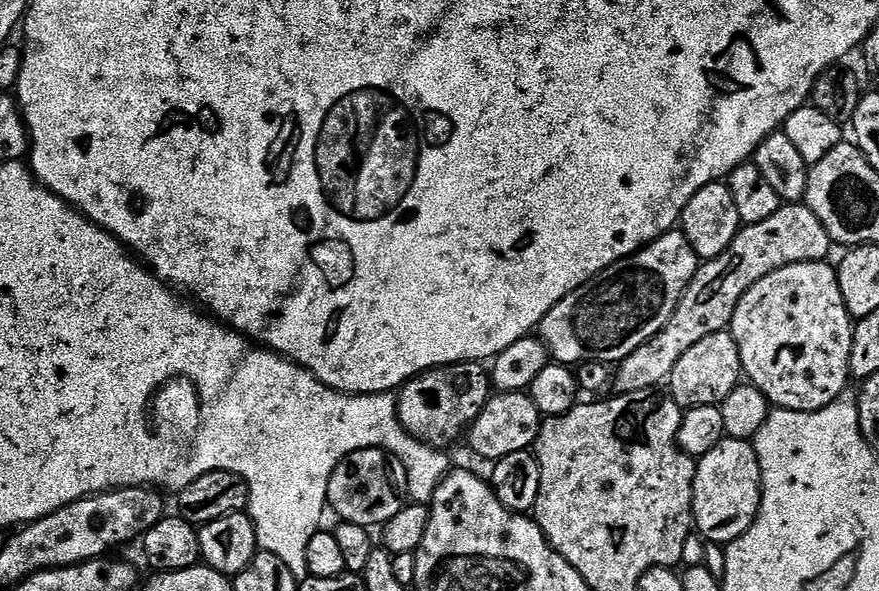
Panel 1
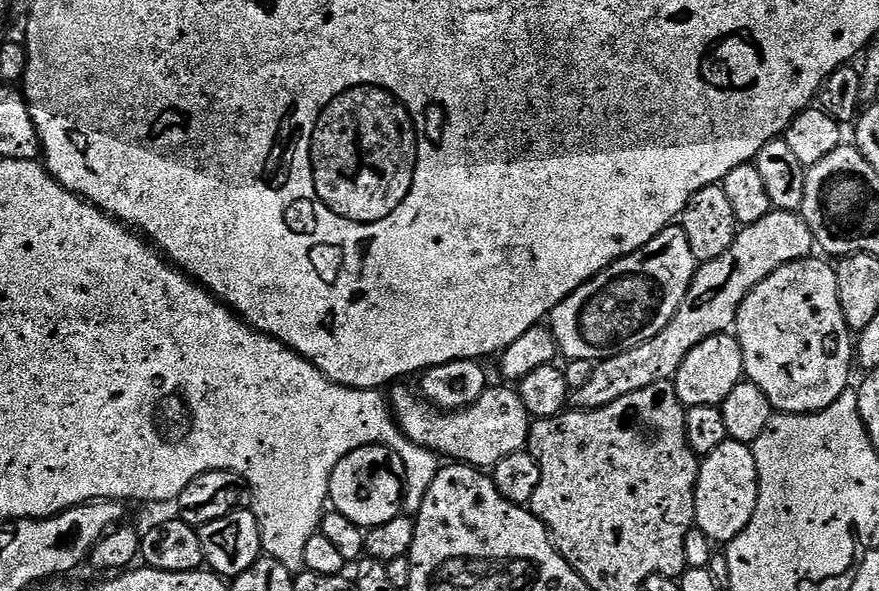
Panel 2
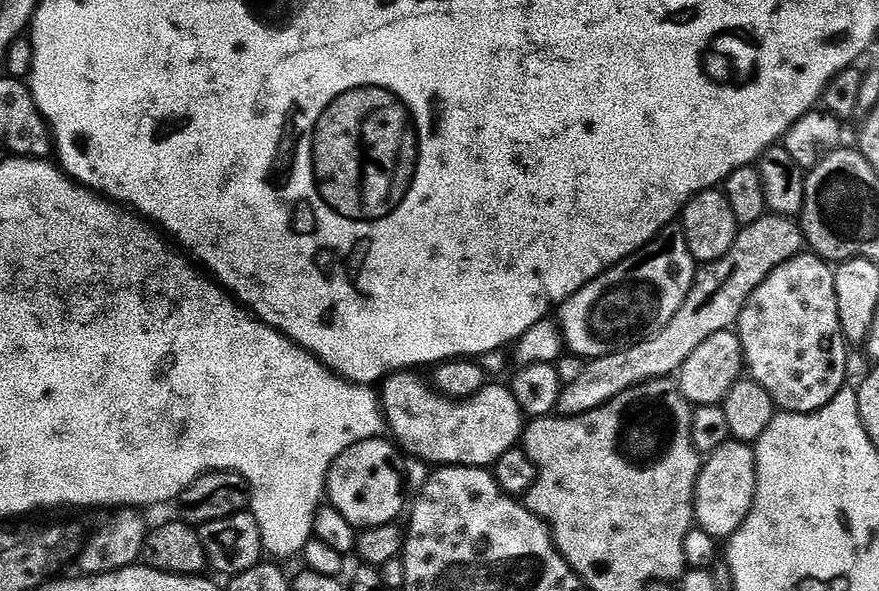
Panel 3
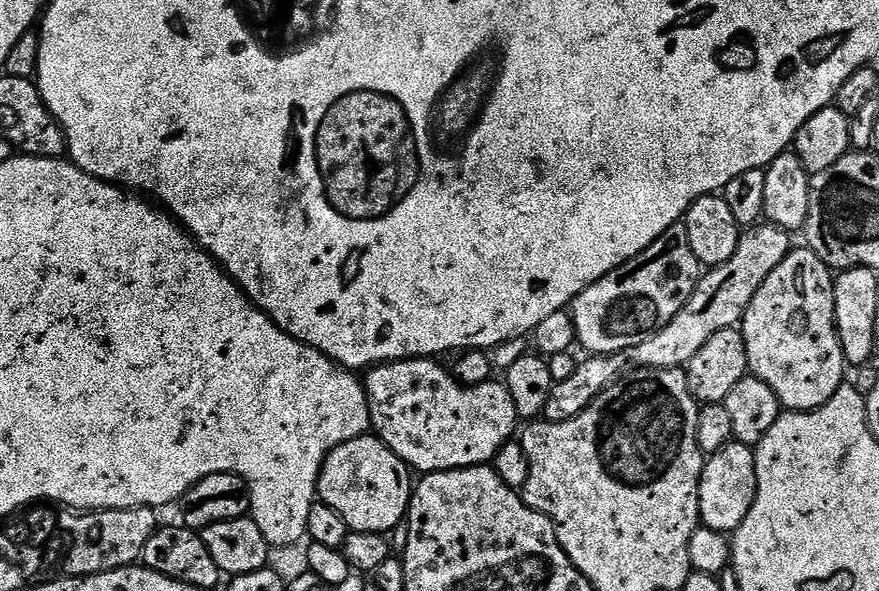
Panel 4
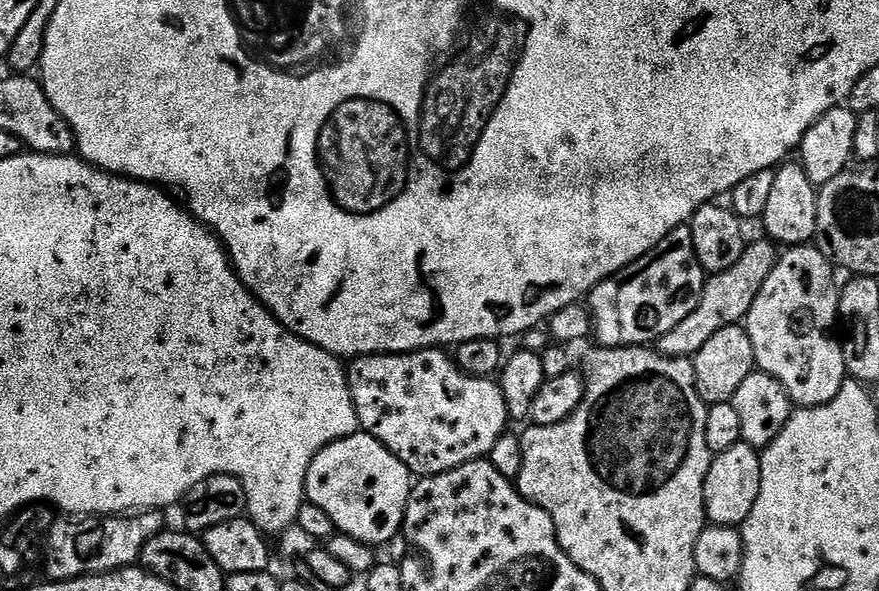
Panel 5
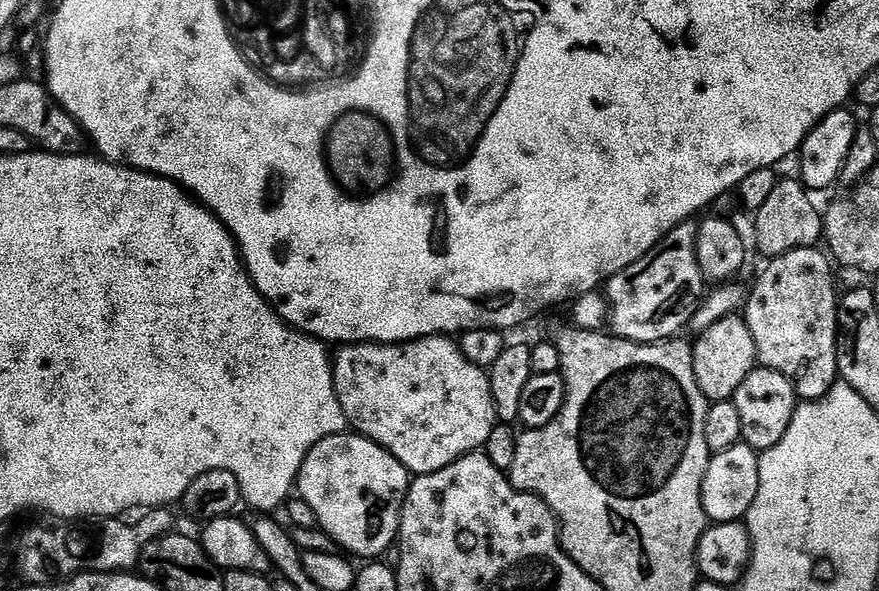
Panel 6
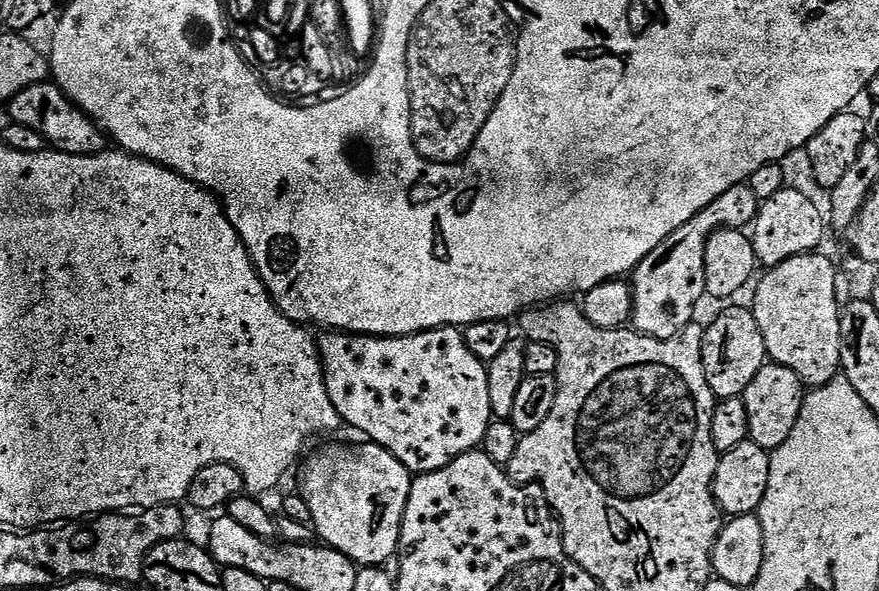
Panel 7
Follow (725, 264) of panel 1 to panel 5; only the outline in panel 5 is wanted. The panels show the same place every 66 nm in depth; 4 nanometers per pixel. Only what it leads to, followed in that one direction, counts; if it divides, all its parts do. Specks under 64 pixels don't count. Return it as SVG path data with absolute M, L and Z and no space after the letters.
M767 238L759 239L745 247L742 258L738 258L730 270L707 277L706 283L699 289L700 301L694 314L690 314L690 318L682 318L682 322L674 326L676 352L684 353L686 358L695 357L696 352L702 350L702 346L706 346L714 334L718 334L718 330L731 324L740 324L747 317L750 306L754 306L754 298L758 298L758 290L762 290L766 278L770 278L778 259L777 245Z

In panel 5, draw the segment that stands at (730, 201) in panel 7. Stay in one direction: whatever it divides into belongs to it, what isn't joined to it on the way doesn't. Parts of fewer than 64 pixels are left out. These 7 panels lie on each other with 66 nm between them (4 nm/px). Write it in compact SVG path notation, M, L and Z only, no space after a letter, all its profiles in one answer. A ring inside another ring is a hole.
M688 224L678 226L658 242L642 258L606 278L593 288L586 300L594 336L605 348L648 346L678 326L682 318L690 318L700 301L696 291L705 283L706 273L698 262L692 229ZM680 284L693 292L680 292Z

